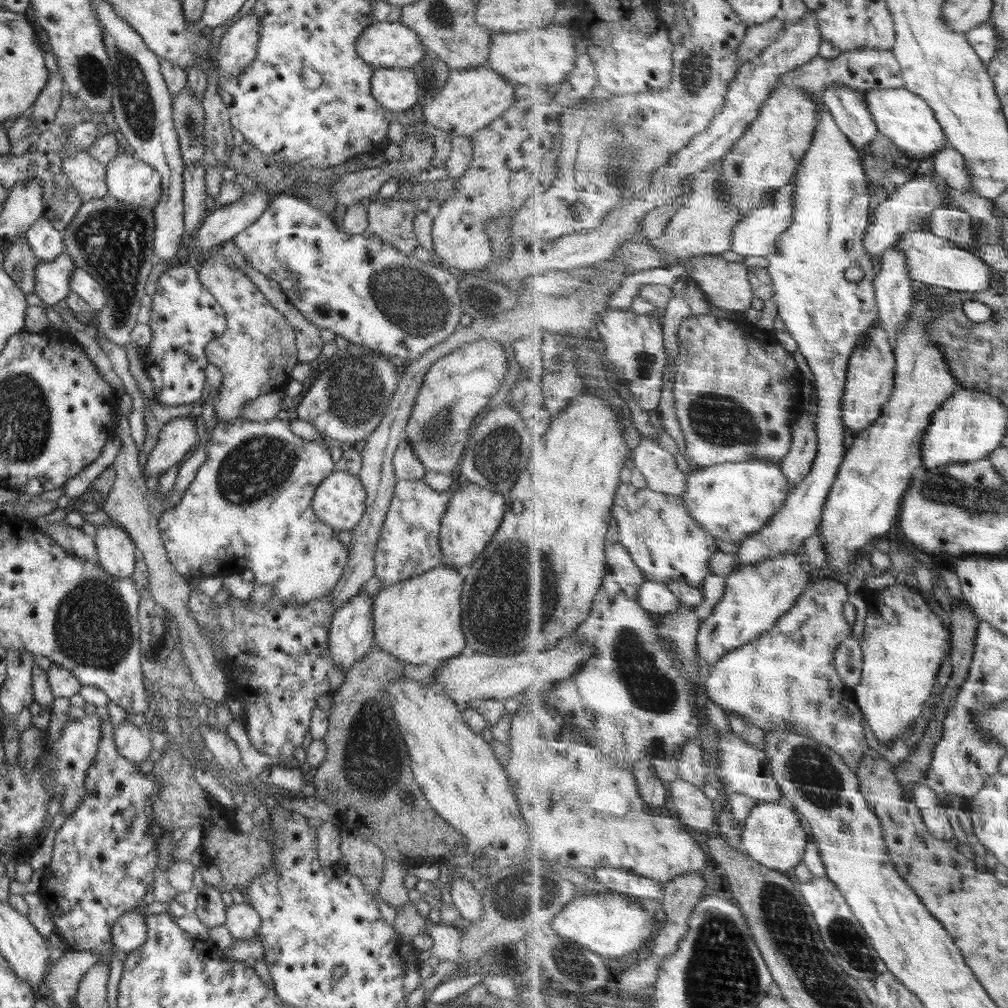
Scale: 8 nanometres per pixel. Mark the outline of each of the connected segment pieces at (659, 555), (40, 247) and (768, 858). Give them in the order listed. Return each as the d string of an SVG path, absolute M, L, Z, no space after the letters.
M623 483L615 498L613 516L620 528L619 541L644 569L648 580L663 583L681 580L703 589L704 582L714 574L712 556L722 548L721 543L692 516L684 497Z
M44 214L36 219L25 235L37 261L52 261L65 250L63 231L54 228Z
M760 802L745 821L742 846L749 856L769 869L789 874L804 861L809 840L802 818L788 802Z

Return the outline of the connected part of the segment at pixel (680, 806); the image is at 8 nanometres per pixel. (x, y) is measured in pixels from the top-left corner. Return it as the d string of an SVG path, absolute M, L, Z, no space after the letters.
M680 779L671 785L670 794L678 811L679 820L690 830L710 835L716 820L714 802L698 786Z

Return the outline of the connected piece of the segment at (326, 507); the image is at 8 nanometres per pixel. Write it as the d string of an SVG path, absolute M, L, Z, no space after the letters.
M334 470L318 484L312 508L316 516L335 531L351 531L364 514L365 502L366 489L357 475Z

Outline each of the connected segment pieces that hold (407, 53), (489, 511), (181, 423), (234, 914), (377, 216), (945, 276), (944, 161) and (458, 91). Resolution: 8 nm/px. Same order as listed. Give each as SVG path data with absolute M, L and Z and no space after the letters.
M376 20L355 45L362 60L375 68L414 68L428 52L418 33L400 21Z
M461 481L453 487L438 536L445 566L460 570L460 567L472 564L480 556L502 524L508 507L506 499L507 496L502 493L470 482Z
M193 414L173 417L163 425L159 432L159 440L155 450L148 455L146 463L142 464L142 476L148 480L153 476L167 471L178 464L190 448L198 443L198 424Z
M247 901L228 905L226 913L226 930L230 932L233 940L248 940L257 936L261 919L257 916L256 909Z
M399 197L367 203L368 226L363 235L384 241L398 250L414 253L419 244L413 234L414 216L418 213L416 200L406 201Z
M929 228L908 232L894 245L906 251L910 272L916 282L964 292L982 292L988 290L992 284L994 267L988 261L984 261L968 247L957 245L943 236L938 236Z
M951 142L934 157L937 173L948 182L949 186L976 194L974 176L970 172L966 157L960 150L954 148Z
M490 66L451 70L444 88L432 99L432 104L424 108L423 116L426 122L450 133L450 136L469 137L508 111L515 104L518 89Z

